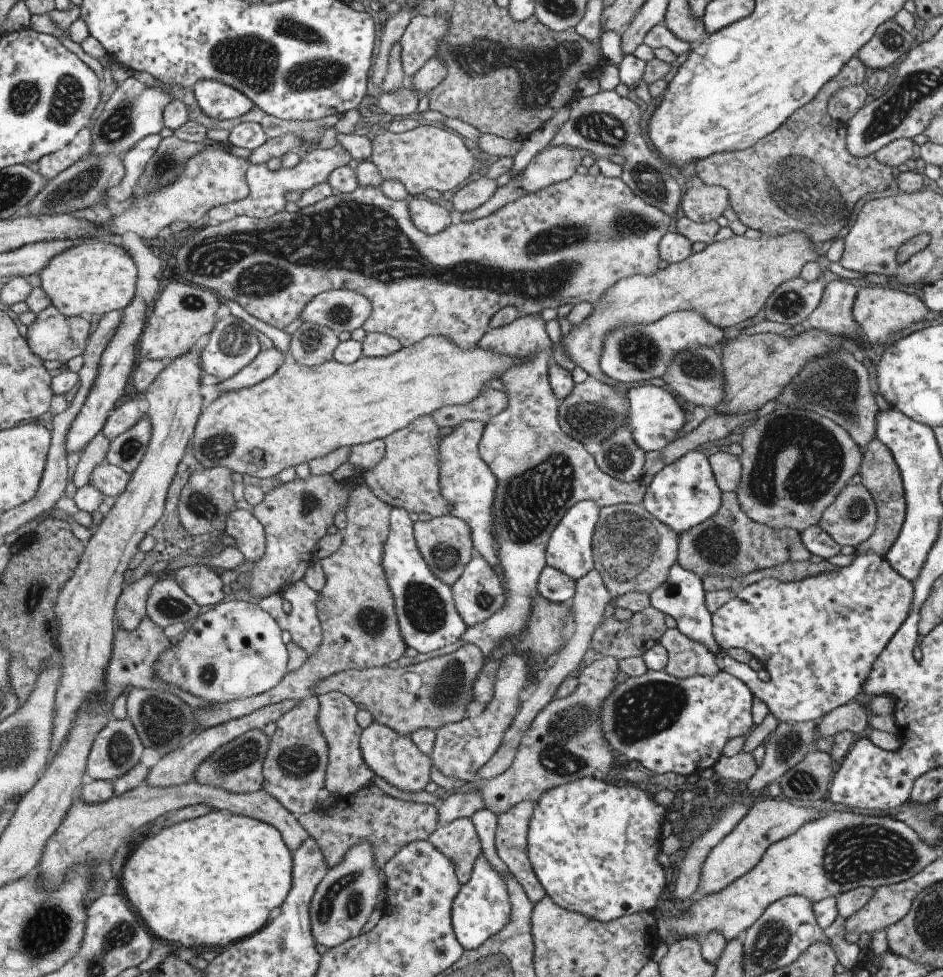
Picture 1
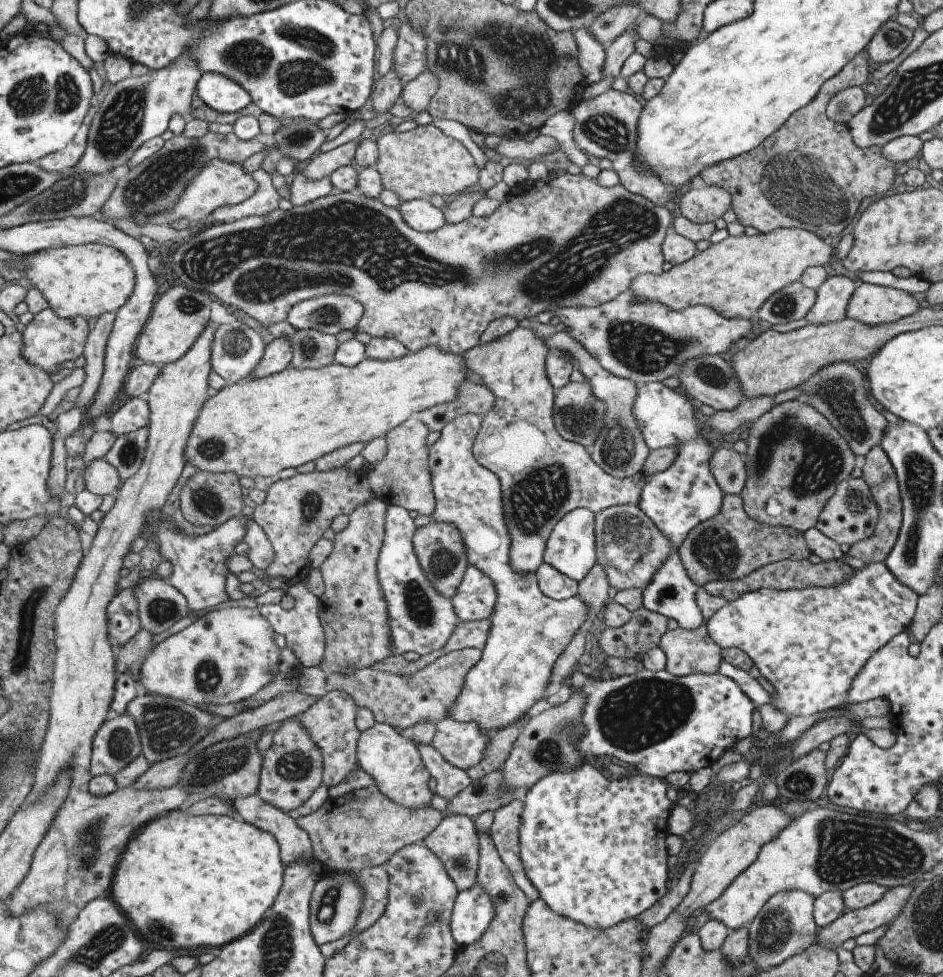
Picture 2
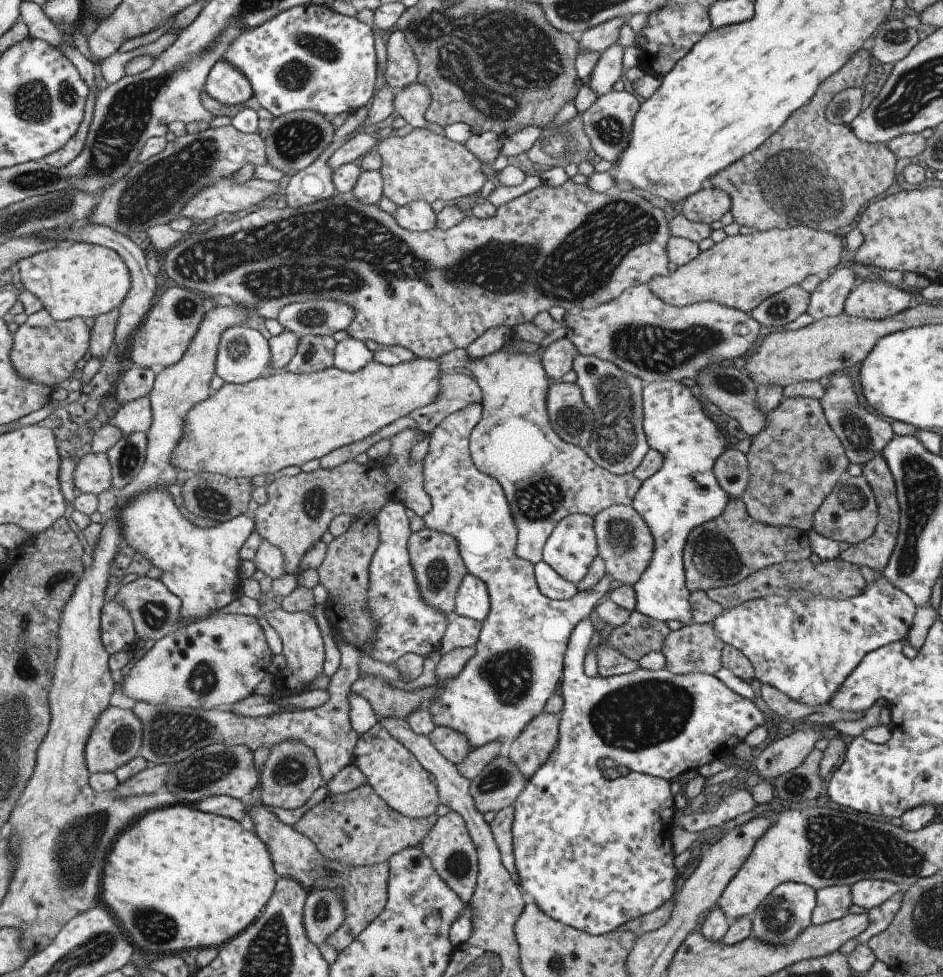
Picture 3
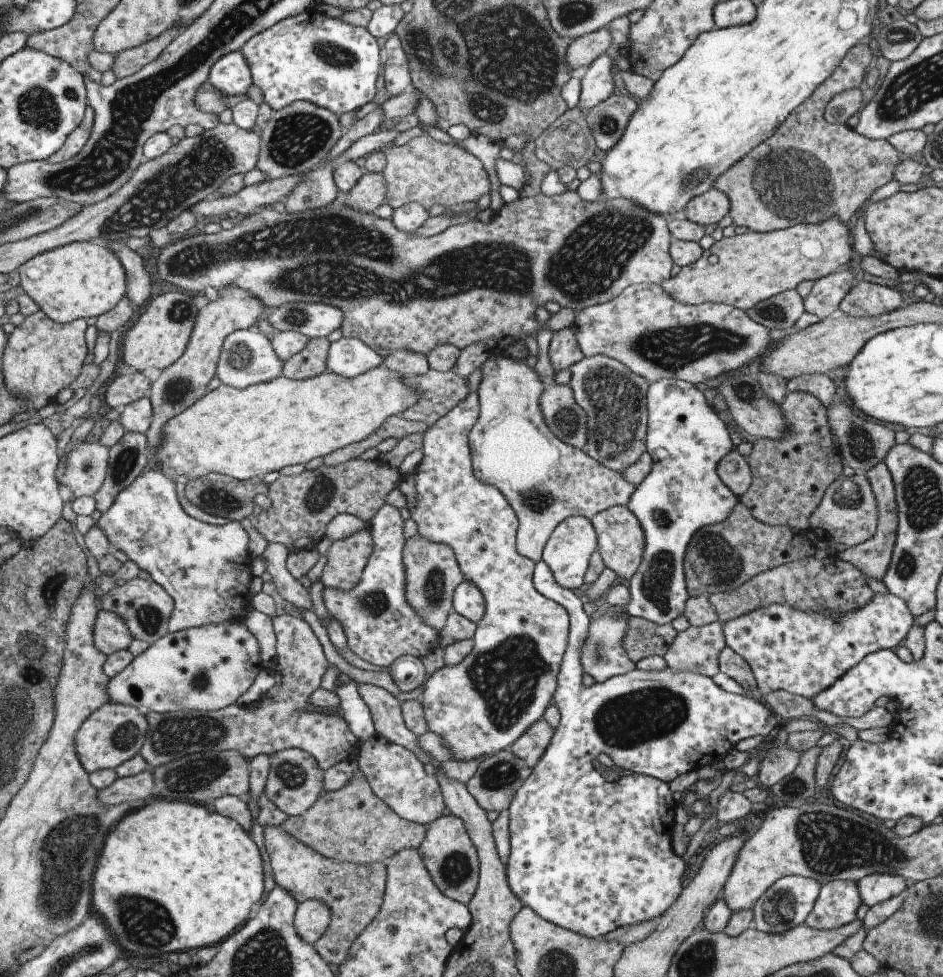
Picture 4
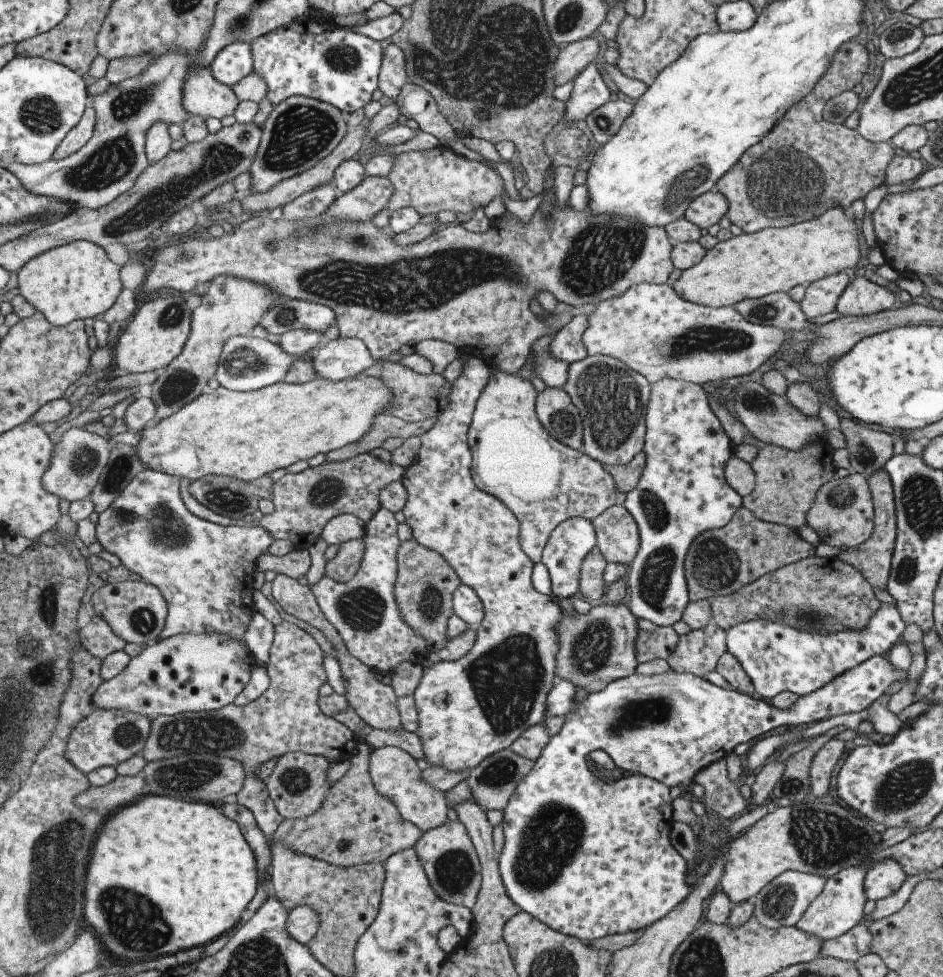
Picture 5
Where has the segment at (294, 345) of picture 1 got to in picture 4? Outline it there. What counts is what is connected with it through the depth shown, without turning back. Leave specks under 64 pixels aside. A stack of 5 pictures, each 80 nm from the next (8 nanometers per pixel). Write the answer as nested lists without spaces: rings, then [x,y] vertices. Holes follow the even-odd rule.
[[[326,338],[309,339],[305,346],[282,364],[281,376],[289,380],[308,379],[325,372]]]

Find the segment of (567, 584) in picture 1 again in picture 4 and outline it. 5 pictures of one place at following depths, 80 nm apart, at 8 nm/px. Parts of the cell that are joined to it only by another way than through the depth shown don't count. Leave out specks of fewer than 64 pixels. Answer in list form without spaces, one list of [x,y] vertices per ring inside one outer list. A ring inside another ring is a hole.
[[[541,560],[534,563],[532,572],[533,588],[545,598],[554,600],[560,604],[567,613],[568,639],[566,649],[563,653],[559,670],[556,674],[556,687],[551,695],[551,702],[559,711],[560,719],[552,737],[549,739],[543,754],[533,765],[529,776],[525,777],[523,784],[517,787],[513,793],[508,812],[508,843],[509,854],[506,858],[504,873],[507,886],[511,892],[521,900],[523,907],[529,907],[537,916],[543,920],[558,926],[559,928],[595,939],[602,938],[607,933],[614,931],[619,927],[631,927],[644,921],[657,920],[667,908],[669,908],[675,899],[681,894],[681,876],[685,872],[685,863],[680,856],[677,856],[670,843],[670,835],[673,830],[673,815],[675,810],[674,800],[671,798],[671,790],[667,783],[671,782],[677,776],[685,774],[690,770],[696,771],[698,768],[713,765],[722,760],[722,758],[734,748],[735,744],[743,738],[761,734],[769,734],[776,725],[777,718],[769,710],[768,706],[757,699],[745,697],[745,695],[727,692],[719,688],[709,677],[698,675],[692,672],[675,672],[665,667],[660,671],[642,671],[637,668],[622,675],[615,675],[602,683],[592,683],[591,686],[584,688],[581,685],[582,668],[578,659],[582,640],[585,640],[588,631],[589,616],[581,609],[581,600],[573,594],[572,591],[561,588],[553,578],[549,567]],[[599,754],[606,754],[616,767],[634,772],[631,775],[620,777],[612,783],[606,782],[592,767],[591,762]]]

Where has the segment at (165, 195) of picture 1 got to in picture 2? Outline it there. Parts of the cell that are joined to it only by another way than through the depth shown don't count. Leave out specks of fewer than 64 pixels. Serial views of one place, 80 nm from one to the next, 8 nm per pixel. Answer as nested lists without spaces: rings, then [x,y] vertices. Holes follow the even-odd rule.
[[[210,159],[210,162],[194,175],[192,181],[180,194],[178,202],[164,213],[157,212],[151,219],[148,219],[147,223],[157,223],[158,225],[161,223],[169,224],[177,220],[177,218],[199,222],[199,220],[207,218],[216,208],[235,206],[247,200],[255,194],[256,188],[256,180],[249,175],[245,175],[240,165],[226,163],[219,159]]]

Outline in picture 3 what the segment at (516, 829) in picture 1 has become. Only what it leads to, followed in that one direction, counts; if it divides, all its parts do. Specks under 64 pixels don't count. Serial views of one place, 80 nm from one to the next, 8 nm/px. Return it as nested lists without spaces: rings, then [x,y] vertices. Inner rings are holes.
[[[508,806],[498,810],[494,819],[488,824],[495,844],[497,845],[500,861],[505,870],[512,876],[512,881],[517,884],[514,856],[512,853],[511,825],[513,820],[513,807]]]

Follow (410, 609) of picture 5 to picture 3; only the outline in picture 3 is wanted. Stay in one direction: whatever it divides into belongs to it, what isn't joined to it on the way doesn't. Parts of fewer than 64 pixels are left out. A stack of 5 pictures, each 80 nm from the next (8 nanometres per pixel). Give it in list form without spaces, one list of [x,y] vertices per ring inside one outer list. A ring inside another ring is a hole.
[[[423,528],[409,535],[406,549],[418,595],[422,601],[440,613],[444,613],[446,617],[451,616],[454,612],[455,591],[467,573],[458,553],[456,540],[446,534]]]

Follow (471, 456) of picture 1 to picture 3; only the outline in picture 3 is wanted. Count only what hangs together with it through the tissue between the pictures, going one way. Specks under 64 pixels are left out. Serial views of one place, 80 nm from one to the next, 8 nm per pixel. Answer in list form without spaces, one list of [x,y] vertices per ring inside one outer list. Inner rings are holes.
[[[469,403],[460,411],[449,413],[427,434],[427,452],[421,462],[422,487],[430,500],[430,509],[420,516],[424,528],[456,540],[466,572],[485,584],[489,597],[489,610],[480,622],[473,656],[465,661],[458,675],[442,684],[438,695],[427,706],[435,727],[447,727],[465,735],[471,749],[493,741],[500,742],[502,738],[513,740],[532,718],[541,714],[547,699],[557,692],[562,658],[573,627],[581,619],[589,618],[597,600],[606,598],[607,592],[614,587],[612,577],[605,573],[598,583],[584,591],[577,591],[564,601],[547,598],[539,592],[534,581],[534,565],[514,553],[516,526],[500,484],[493,477],[481,474],[471,460],[468,438],[481,413],[481,403]]]

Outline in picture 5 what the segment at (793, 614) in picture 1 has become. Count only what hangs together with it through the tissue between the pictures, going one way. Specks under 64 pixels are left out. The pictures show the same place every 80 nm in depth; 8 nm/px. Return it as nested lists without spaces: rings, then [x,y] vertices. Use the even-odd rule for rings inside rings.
[[[880,604],[878,610],[870,617],[863,629],[850,629],[849,631],[841,631],[830,635],[814,635],[809,632],[798,631],[794,627],[787,626],[782,621],[764,621],[759,618],[728,628],[725,631],[724,643],[726,652],[737,660],[743,672],[751,681],[757,697],[769,702],[770,698],[785,691],[797,696],[808,695],[833,680],[842,672],[865,662],[869,657],[883,656],[893,643],[900,640],[904,628],[905,624],[894,604],[891,606]]]

